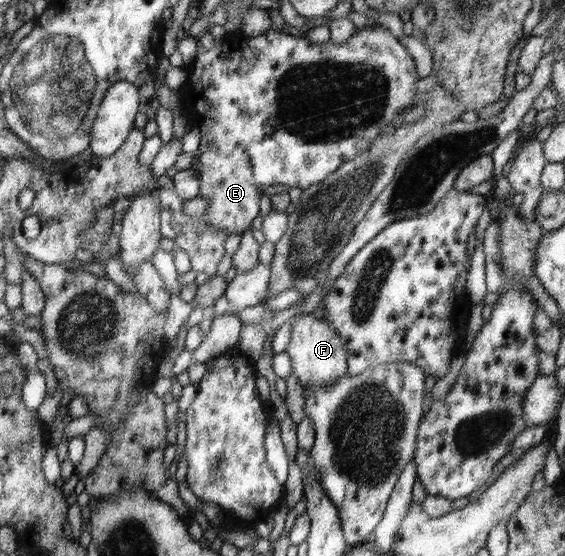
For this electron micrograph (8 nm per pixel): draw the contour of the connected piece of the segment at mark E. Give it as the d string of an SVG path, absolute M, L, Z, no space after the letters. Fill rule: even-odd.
M369 22L365 27L357 29L353 36L344 44L313 44L306 34L301 38L295 38L283 31L267 29L257 37L239 38L239 42L233 42L226 35L219 44L214 44L211 32L203 32L197 38L197 55L191 64L191 68L185 70L186 81L182 85L182 93L177 94L176 99L183 114L194 114L190 122L196 122L200 129L200 149L194 154L193 167L199 174L200 192L198 197L207 198L209 205L203 214L196 216L198 220L203 220L207 226L213 226L215 230L227 230L231 234L243 234L245 229L251 228L251 224L257 214L259 214L259 201L264 194L259 187L285 185L287 188L299 188L305 191L312 185L323 183L325 178L335 173L341 165L347 161L356 160L357 156L371 148L375 136L379 136L381 126L390 126L399 122L403 117L395 110L405 108L413 96L415 96L415 82L419 80L415 72L413 58L409 55L407 48L401 44L398 38L377 23Z

